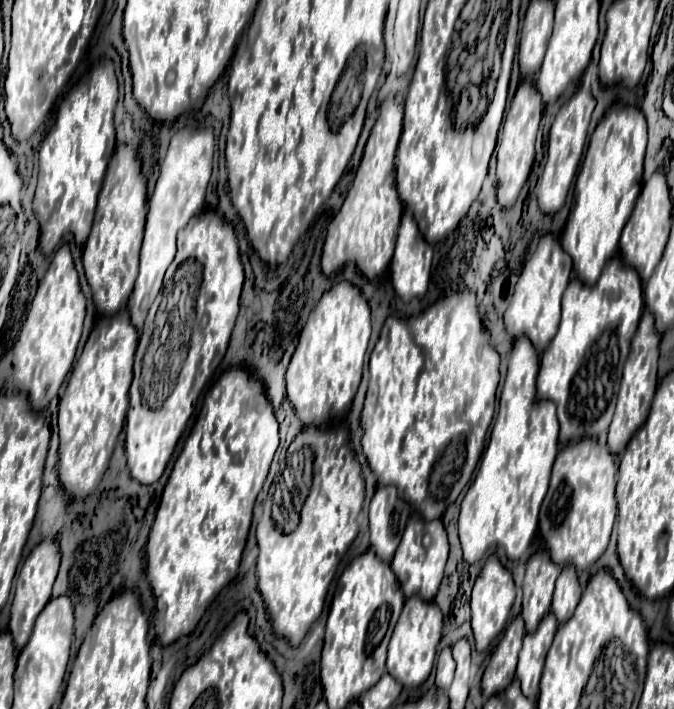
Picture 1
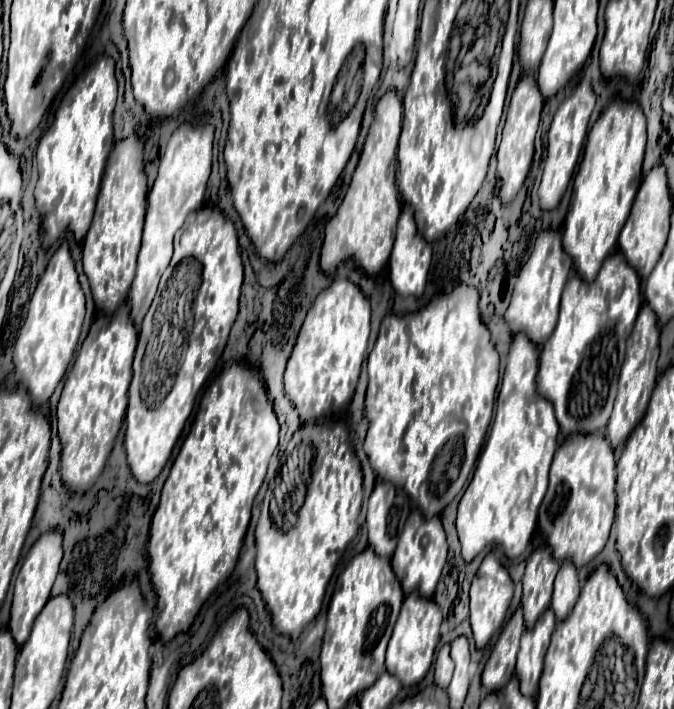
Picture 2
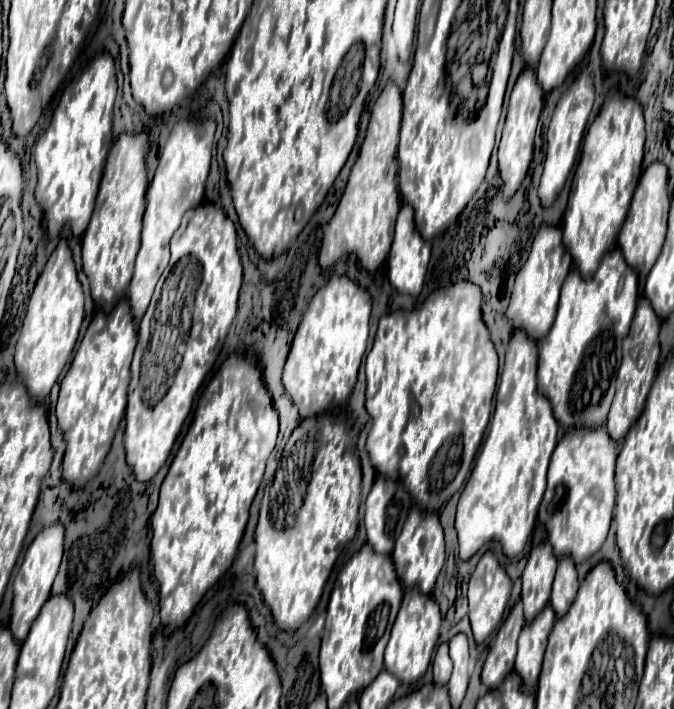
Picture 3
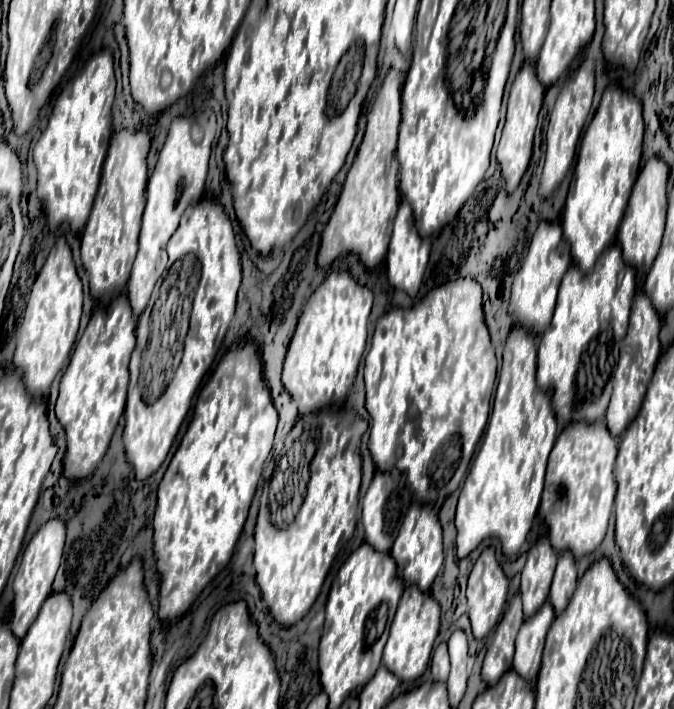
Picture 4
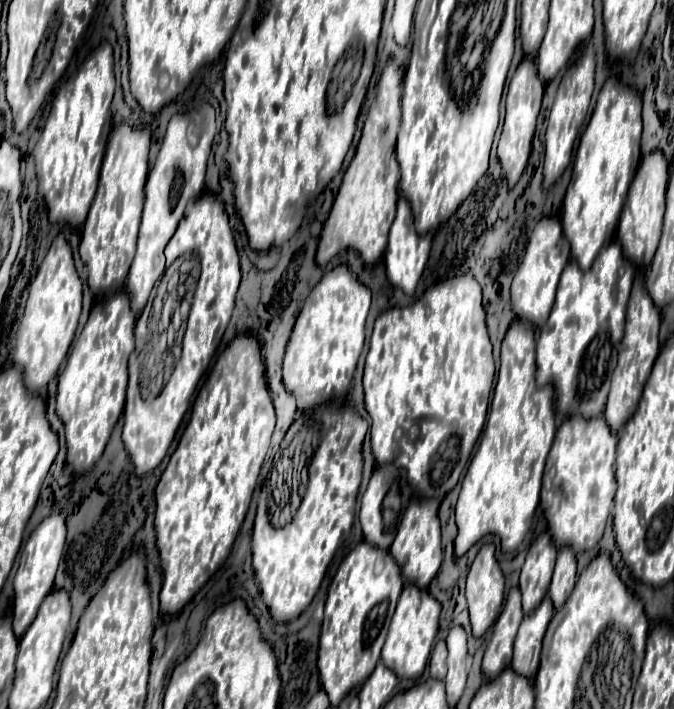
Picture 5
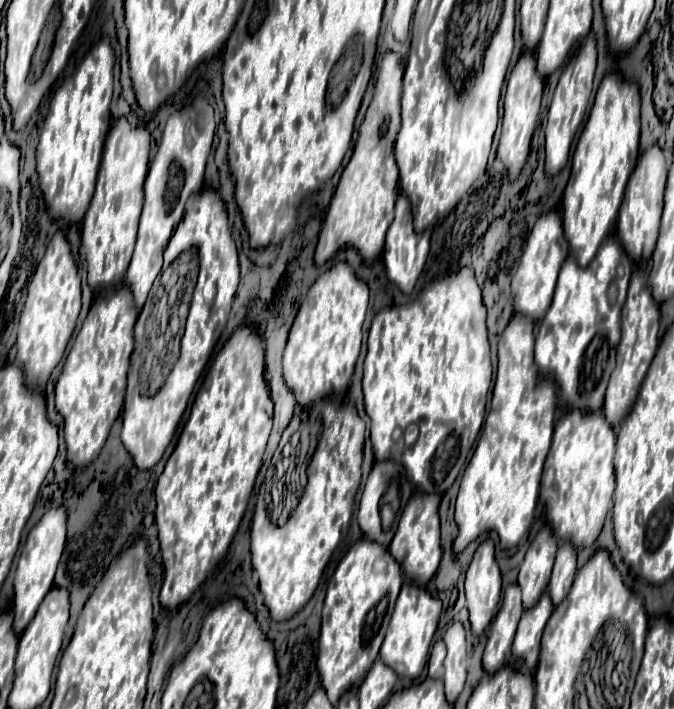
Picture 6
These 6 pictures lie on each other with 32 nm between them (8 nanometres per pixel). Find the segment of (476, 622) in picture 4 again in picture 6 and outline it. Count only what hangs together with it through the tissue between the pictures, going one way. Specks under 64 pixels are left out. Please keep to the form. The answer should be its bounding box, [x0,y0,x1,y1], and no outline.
[466,540,502,634]

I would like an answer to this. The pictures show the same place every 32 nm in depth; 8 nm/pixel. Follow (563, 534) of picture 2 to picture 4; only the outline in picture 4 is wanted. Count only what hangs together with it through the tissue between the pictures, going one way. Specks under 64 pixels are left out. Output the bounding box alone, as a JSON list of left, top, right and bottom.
[540,420,618,558]

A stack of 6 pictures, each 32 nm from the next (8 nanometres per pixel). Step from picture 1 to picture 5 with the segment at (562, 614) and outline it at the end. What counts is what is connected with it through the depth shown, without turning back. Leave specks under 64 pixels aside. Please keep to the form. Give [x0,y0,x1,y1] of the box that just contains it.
[548,548,576,608]

